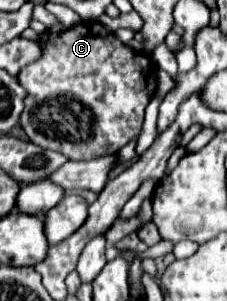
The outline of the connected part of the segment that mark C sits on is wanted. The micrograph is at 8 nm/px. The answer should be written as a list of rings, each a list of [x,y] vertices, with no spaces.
[[[84,20],[76,28],[68,28],[56,36],[42,34],[40,42],[44,46],[42,58],[36,64],[22,68],[18,74],[20,84],[28,92],[20,124],[30,142],[60,152],[68,160],[96,160],[96,156],[110,156],[130,140],[138,138],[144,120],[144,108],[156,92],[158,66],[152,58],[122,44],[96,20]]]

